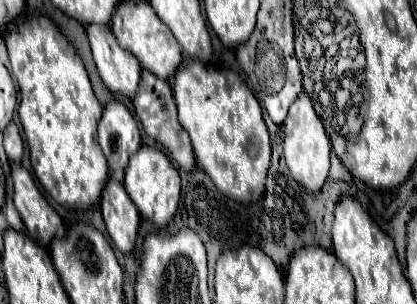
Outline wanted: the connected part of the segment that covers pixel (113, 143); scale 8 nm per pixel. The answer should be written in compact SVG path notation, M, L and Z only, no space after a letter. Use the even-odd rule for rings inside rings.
M110 101L104 107L104 115L98 123L98 141L112 171L124 169L130 155L142 145L138 123L122 101Z

